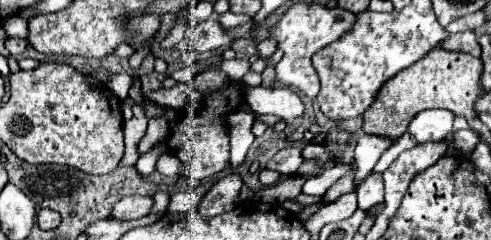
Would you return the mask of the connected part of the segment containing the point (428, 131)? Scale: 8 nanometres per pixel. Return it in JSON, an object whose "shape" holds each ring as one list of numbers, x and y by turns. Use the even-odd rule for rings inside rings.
{"shape":[[426,110,410,122,408,132,416,142,442,142,452,132,452,124,454,114,448,110]]}

